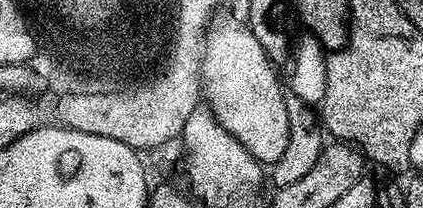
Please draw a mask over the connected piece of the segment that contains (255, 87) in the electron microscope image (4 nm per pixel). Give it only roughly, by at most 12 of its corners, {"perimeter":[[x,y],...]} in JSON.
{"perimeter":[[212,19],[206,107],[263,166],[289,145],[276,65],[246,23]]}

